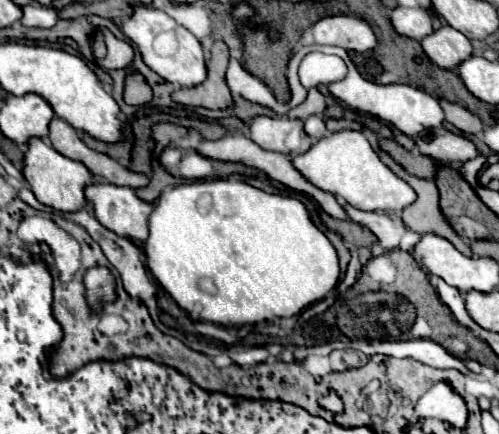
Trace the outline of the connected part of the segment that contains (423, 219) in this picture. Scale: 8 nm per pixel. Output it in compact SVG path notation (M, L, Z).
M328 119L326 121L326 127L328 127L328 131L338 131L338 129L358 129L358 131L362 131L364 133L364 137L370 141L370 145L372 145L372 149L378 153L378 157L382 159L382 163L386 165L386 167L390 167L398 177L402 177L414 191L416 191L416 201L412 203L412 205L408 205L404 211L402 211L402 221L404 221L404 225L406 227L410 227L412 231L416 231L416 233L420 233L420 235L426 235L426 233L434 233L434 235L440 235L440 237L444 237L444 239L448 239L460 253L464 253L464 255L472 255L470 253L470 247L464 243L464 239L462 237L458 237L456 233L454 233L454 229L446 223L446 219L442 217L442 213L440 213L440 207L438 207L438 189L436 189L436 185L434 185L434 181L430 181L430 179L420 179L420 177L414 177L414 175L408 175L408 171L402 167L402 165L398 165L388 153L384 153L382 149L380 149L380 145L378 145L378 139L376 139L376 135L368 129L368 127L364 127L362 123L356 123L356 121L350 121L350 119Z

